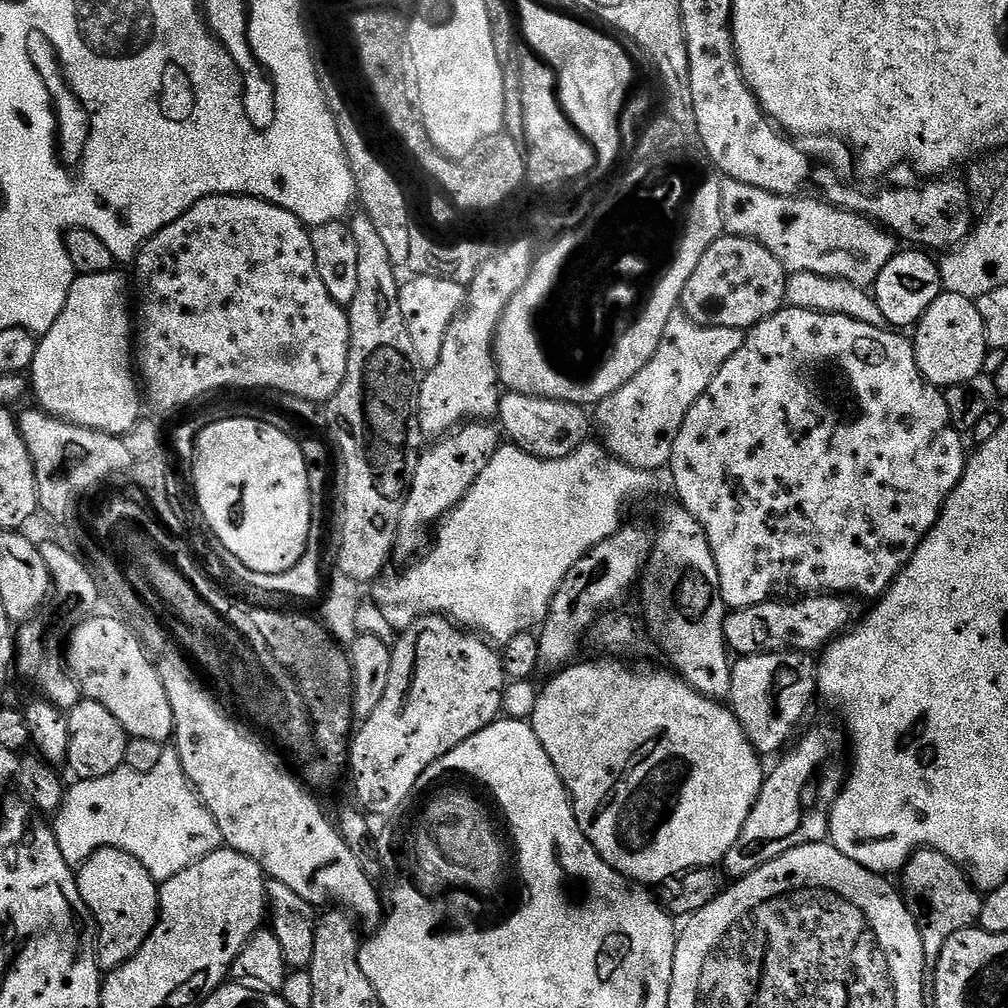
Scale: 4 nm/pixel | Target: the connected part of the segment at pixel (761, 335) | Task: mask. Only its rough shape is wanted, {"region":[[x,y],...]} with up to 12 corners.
{"region":[[787,306],[670,469],[729,609],[879,598],[966,451],[911,339]]}

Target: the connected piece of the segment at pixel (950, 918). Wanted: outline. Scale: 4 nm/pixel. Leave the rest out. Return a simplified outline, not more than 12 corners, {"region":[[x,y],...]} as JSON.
{"region":[[933,848],[902,869],[902,895],[935,966],[946,938],[979,921],[964,869]]}

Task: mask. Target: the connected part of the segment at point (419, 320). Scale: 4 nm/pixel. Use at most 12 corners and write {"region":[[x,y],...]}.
{"region":[[413,275],[399,305],[420,365],[441,360],[467,287]]}

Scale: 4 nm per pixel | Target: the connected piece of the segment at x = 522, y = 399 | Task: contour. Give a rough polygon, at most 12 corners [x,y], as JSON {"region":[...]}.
{"region":[[508,390],[503,435],[543,460],[589,439],[579,404]]}

